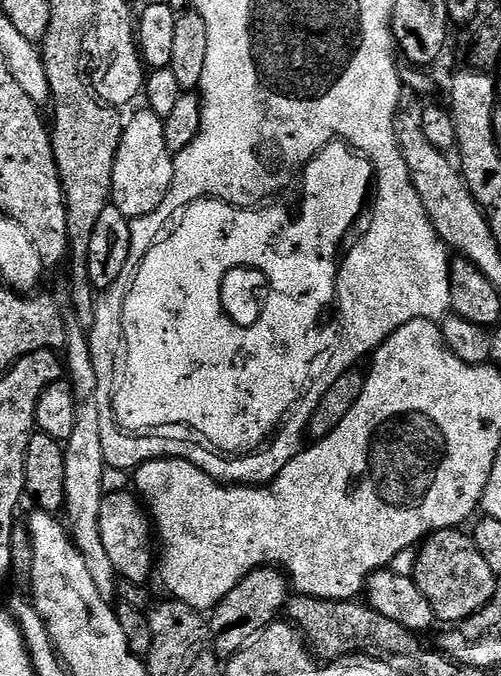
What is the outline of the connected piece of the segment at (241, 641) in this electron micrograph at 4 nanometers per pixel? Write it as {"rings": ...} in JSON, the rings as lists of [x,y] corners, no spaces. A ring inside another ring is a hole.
{"rings":[[[275,567],[256,568],[226,598],[222,598],[210,616],[210,632],[214,644],[221,653],[240,651],[252,637],[259,634],[267,624],[277,619],[276,612],[283,613],[290,599],[290,584],[283,571]]]}

